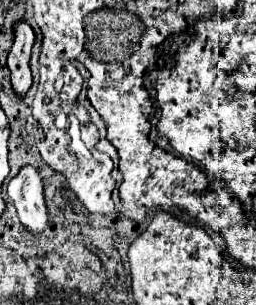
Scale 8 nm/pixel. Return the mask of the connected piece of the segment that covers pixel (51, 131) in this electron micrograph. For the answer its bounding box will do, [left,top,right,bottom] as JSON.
[37,116,116,216]

